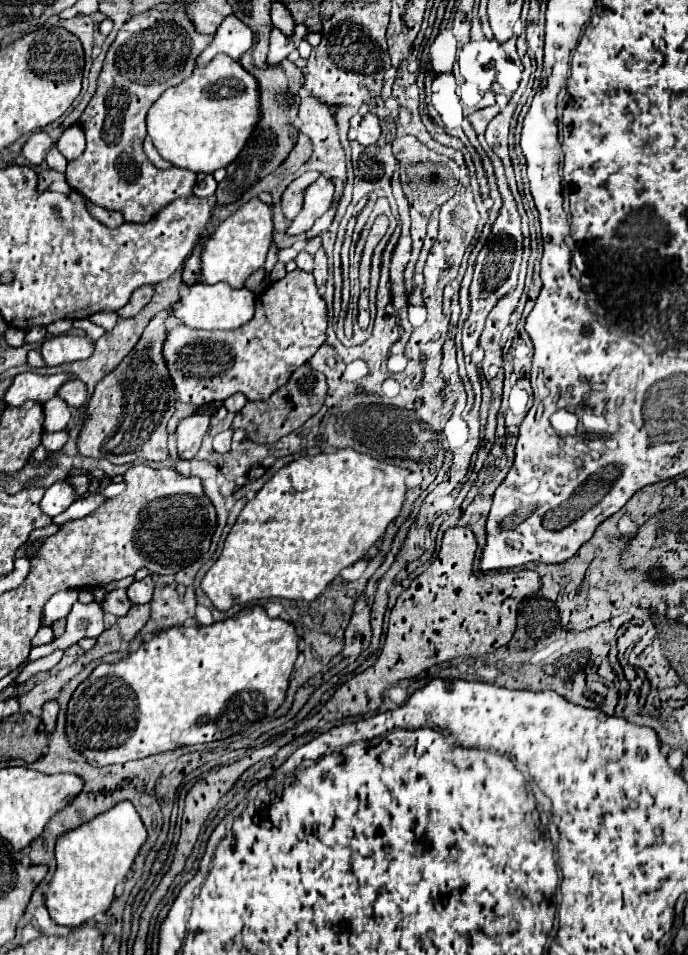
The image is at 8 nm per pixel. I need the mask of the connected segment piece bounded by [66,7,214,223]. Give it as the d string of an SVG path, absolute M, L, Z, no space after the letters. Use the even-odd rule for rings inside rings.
M152 7L132 15L110 45L98 87L80 117L86 133L86 151L68 163L66 181L94 205L120 211L130 223L148 223L172 199L190 197L196 173L184 169L156 169L142 151L146 137L146 113L152 103L174 85L180 85L196 69L196 59L210 45L214 35L196 31L182 9ZM104 167L108 167L104 179Z

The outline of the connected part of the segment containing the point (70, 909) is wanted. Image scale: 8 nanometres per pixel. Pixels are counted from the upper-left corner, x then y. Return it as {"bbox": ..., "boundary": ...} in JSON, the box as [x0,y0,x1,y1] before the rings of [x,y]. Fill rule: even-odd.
{"bbox":[46,801,146,929],"boundary":[[[128,801],[118,803],[112,807],[112,811],[106,811],[82,827],[64,833],[56,841],[58,869],[50,881],[50,891],[46,895],[50,917],[58,925],[76,929],[98,913],[106,913],[114,901],[114,887],[126,879],[144,843],[146,829],[140,821],[138,811]]]}

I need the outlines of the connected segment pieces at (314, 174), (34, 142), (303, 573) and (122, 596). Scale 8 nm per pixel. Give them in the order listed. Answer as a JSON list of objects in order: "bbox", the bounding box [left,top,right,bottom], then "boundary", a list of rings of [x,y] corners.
[{"bbox":[282,171,320,221],"boundary":[[[306,171],[306,173],[302,173],[298,179],[294,179],[294,181],[286,187],[286,191],[284,191],[284,195],[282,195],[282,211],[284,211],[284,215],[286,215],[288,221],[292,221],[292,219],[300,213],[300,209],[302,209],[302,199],[304,199],[304,191],[306,191],[306,187],[312,185],[318,177],[320,177],[318,171]]]},{"bbox":[22,131,54,165],"boundary":[[[36,131],[36,133],[32,133],[32,137],[22,147],[22,153],[32,165],[40,165],[44,161],[46,153],[52,149],[52,145],[54,143],[46,131]]]},{"bbox":[202,449,406,611],"boundary":[[[338,449],[336,453],[320,453],[314,457],[304,455],[292,461],[282,467],[252,501],[246,503],[226,537],[220,559],[210,567],[202,581],[204,593],[218,611],[228,611],[232,605],[270,597],[314,601],[344,567],[364,559],[368,549],[384,539],[388,525],[402,513],[406,477],[406,469],[382,463],[354,449]]]},{"bbox":[104,589,132,617],"boundary":[[[116,589],[112,593],[108,593],[106,601],[104,601],[104,611],[114,615],[114,617],[124,617],[130,611],[132,603],[126,595],[126,589]]]}]

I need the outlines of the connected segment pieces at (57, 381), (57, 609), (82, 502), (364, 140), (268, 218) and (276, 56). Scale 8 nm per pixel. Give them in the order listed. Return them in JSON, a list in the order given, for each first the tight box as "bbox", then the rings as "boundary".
[{"bbox":[6,373,74,407],"boundary":[[[20,373],[20,375],[16,375],[12,387],[6,391],[6,401],[12,407],[20,407],[28,399],[38,401],[38,403],[46,403],[48,399],[52,399],[56,395],[58,387],[68,379],[74,379],[74,377],[64,375],[64,373],[60,373],[60,375]]]},{"bbox":[40,589,78,627],"boundary":[[[66,589],[66,591],[60,591],[60,593],[52,595],[46,601],[46,605],[44,605],[40,625],[42,627],[52,627],[56,621],[66,619],[68,611],[76,603],[76,599],[78,599],[78,591],[76,589]]]},{"bbox":[52,493,106,525],"boundary":[[[92,493],[92,495],[86,495],[78,501],[74,501],[64,513],[60,513],[58,517],[54,517],[52,521],[56,525],[62,525],[62,523],[68,523],[68,521],[76,521],[76,519],[84,519],[88,515],[92,515],[96,509],[100,509],[102,505],[106,503],[106,497],[100,495],[100,493]]]},{"bbox":[358,113,380,145],"boundary":[[[368,113],[360,127],[358,127],[358,143],[360,145],[374,145],[380,137],[380,119],[374,115],[374,113]]]},{"bbox":[200,199,272,289],"boundary":[[[252,199],[246,205],[242,205],[236,213],[232,213],[228,219],[224,219],[214,235],[206,241],[200,265],[202,265],[202,279],[204,283],[220,283],[226,281],[236,289],[242,289],[246,285],[246,279],[264,267],[266,253],[272,245],[272,209],[262,203],[260,199]]]},{"bbox":[268,29,296,63],"boundary":[[[272,29],[270,33],[270,51],[268,51],[268,63],[278,63],[282,59],[288,57],[290,51],[296,49],[296,43],[286,37],[282,31],[278,29]]]}]

